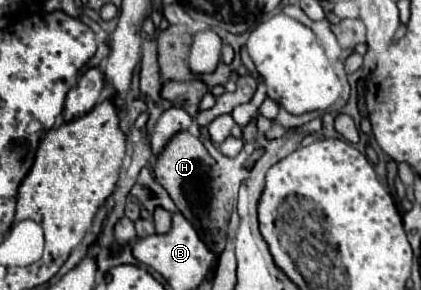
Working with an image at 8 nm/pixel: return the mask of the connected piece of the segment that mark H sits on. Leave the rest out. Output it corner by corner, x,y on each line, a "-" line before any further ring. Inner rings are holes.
179,131
171,137
171,141
163,147
163,151
157,155
151,171
155,173
157,181
167,189
169,197
175,201
179,213
195,227
199,233
199,239
215,253
215,257
221,257
227,245
227,207
215,207
213,203
213,187
211,187
211,165
215,161
211,159
205,145
193,137
189,131

